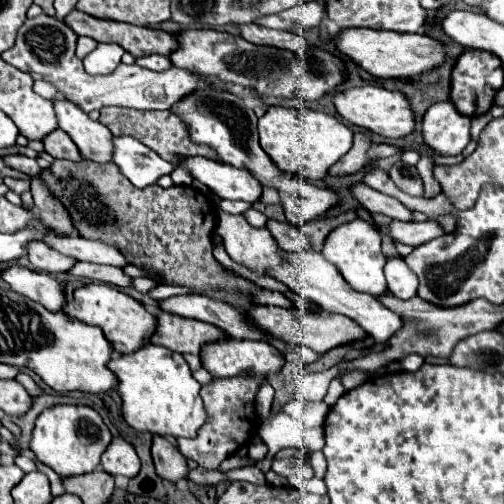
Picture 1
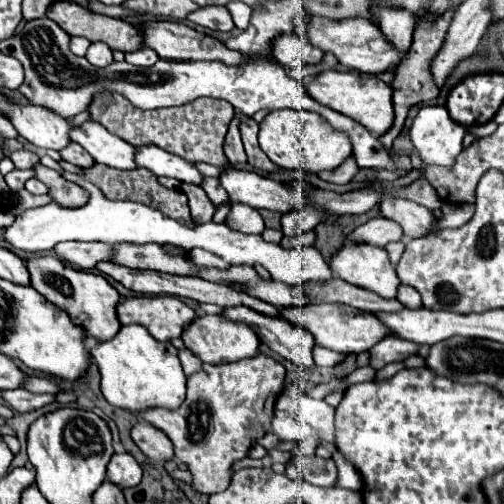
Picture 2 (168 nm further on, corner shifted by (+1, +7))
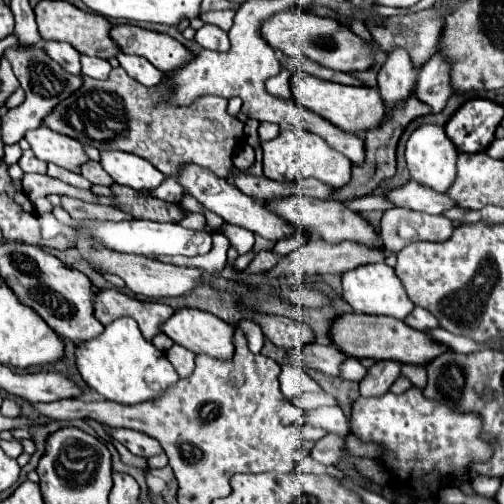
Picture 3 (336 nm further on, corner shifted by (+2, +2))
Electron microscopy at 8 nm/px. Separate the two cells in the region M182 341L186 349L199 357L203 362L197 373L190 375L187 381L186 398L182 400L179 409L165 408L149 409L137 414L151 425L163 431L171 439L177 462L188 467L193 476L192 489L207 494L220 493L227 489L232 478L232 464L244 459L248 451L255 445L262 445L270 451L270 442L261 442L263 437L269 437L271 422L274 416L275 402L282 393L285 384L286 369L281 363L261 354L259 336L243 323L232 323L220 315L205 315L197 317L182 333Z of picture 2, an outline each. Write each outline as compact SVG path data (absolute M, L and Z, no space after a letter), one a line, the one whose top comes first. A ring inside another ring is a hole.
M205 315L197 317L187 326L185 333L182 333L182 341L186 349L189 349L193 355L199 357L203 363L235 362L241 359L257 357L261 354L259 336L255 334L247 325L243 323L232 323L220 315Z
M263 354L216 365L203 363L197 373L188 377L186 398L179 409L155 408L137 416L171 439L175 460L186 464L193 476L192 489L210 496L227 489L232 464L244 459L255 444L270 451L270 442L261 441L265 435L269 437L275 402L285 384L287 387L285 376L283 365Z

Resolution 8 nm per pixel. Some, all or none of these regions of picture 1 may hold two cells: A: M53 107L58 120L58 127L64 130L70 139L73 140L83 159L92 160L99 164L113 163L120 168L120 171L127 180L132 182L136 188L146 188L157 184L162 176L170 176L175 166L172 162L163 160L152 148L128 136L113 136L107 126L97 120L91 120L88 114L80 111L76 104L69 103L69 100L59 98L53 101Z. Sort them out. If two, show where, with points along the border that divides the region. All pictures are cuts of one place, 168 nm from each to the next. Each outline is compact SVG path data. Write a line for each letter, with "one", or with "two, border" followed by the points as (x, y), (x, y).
A: two, border (115, 136), (112, 139), (114, 144), (113, 162)

